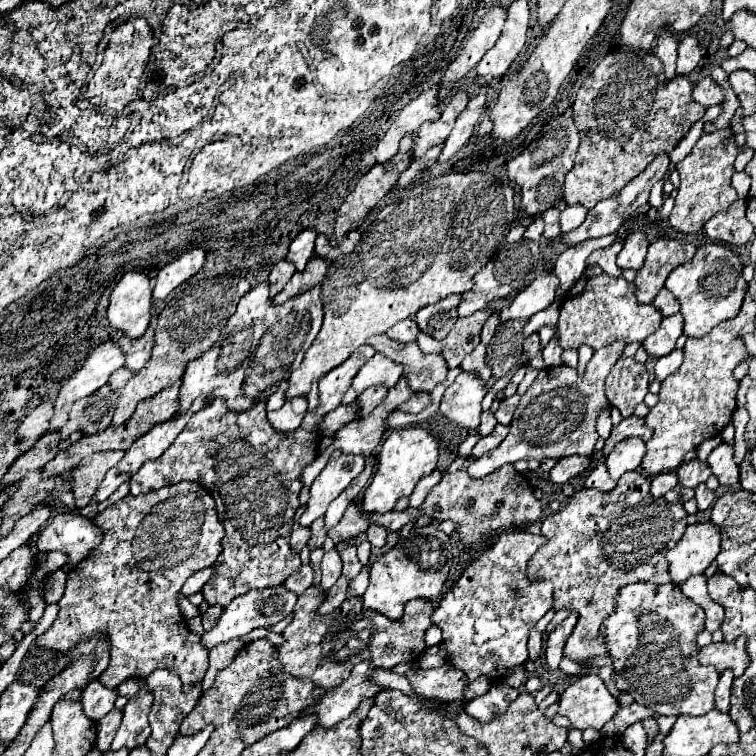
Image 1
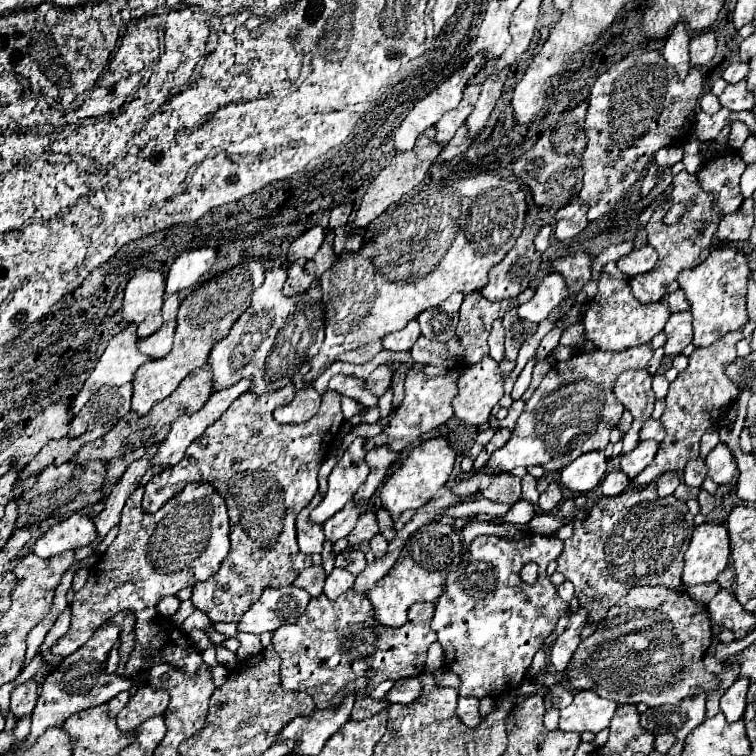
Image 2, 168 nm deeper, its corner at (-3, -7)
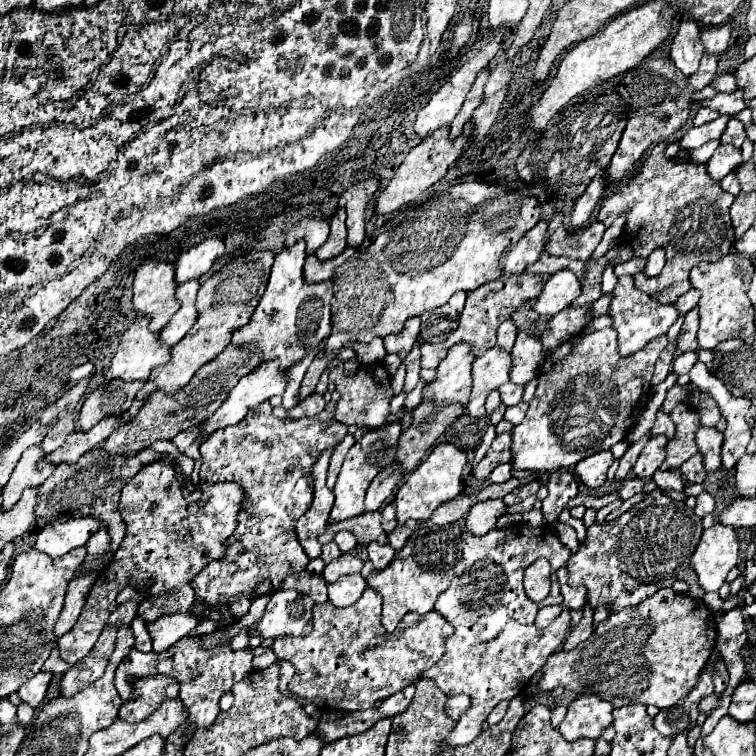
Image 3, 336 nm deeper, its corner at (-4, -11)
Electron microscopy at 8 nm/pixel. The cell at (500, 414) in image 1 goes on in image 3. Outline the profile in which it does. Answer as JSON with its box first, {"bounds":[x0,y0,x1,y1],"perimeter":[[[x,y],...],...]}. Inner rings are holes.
{"bounds":[504,403,528,425],"perimeter":[[[518,403],[518,405],[514,405],[514,407],[508,407],[506,409],[506,415],[504,415],[504,419],[506,421],[510,421],[512,425],[518,425],[522,419],[524,419],[524,415],[526,415],[526,409],[528,409],[528,403]]]}

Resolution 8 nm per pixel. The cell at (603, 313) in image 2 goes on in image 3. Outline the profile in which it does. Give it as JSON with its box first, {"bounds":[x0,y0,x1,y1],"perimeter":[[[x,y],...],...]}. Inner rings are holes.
{"bounds":[608,275,678,357],"perimeter":[[[628,275],[618,277],[618,283],[610,293],[610,297],[612,297],[612,303],[610,303],[608,315],[612,317],[612,327],[618,331],[618,351],[622,357],[628,357],[640,351],[648,341],[652,341],[658,335],[664,335],[678,319],[678,311],[674,305],[662,305],[662,303],[656,303],[654,299],[648,299],[648,295],[644,295],[642,291],[636,291],[634,281]]]}

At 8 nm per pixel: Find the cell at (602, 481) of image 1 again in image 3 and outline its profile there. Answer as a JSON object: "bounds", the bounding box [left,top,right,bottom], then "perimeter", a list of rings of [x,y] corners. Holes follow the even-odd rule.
{"bounds":[618,479,644,499],"perimeter":[[[624,479],[620,483],[620,489],[618,489],[618,495],[620,499],[630,499],[632,495],[640,493],[644,489],[644,481],[642,479]]]}

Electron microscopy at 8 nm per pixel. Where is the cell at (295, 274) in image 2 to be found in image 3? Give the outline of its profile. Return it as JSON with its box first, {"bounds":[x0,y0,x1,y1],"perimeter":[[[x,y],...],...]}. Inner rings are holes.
{"bounds":[304,247,354,283],"perimeter":[[[346,247],[346,251],[342,251],[342,255],[338,255],[336,259],[328,259],[328,261],[318,261],[316,255],[308,255],[306,263],[304,263],[304,283],[328,281],[332,277],[334,269],[352,255],[354,255],[352,247]]]}

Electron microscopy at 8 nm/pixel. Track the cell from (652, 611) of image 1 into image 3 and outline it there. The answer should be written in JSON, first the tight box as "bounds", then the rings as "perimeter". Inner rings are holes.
{"bounds":[538,589,716,709],"perimeter":[[[660,589],[634,607],[610,613],[576,649],[552,653],[538,685],[542,691],[562,685],[576,695],[596,695],[614,707],[642,703],[666,709],[696,687],[714,647],[716,623],[706,603],[674,589]]]}

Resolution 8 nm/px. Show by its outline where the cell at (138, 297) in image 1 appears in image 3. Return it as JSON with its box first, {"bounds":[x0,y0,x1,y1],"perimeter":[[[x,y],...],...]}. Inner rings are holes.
{"bounds":[132,261,180,333],"perimeter":[[[146,261],[136,269],[132,303],[138,315],[150,319],[150,331],[158,333],[180,309],[174,291],[174,267],[170,263]]]}

